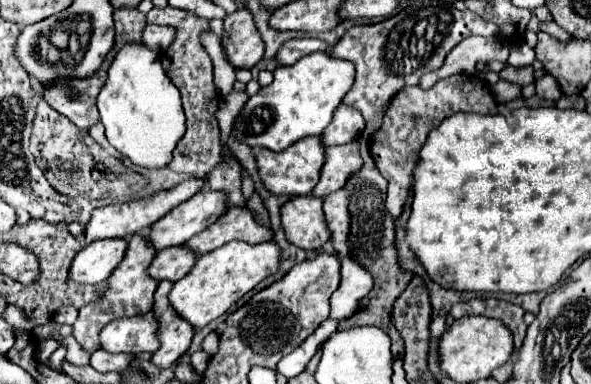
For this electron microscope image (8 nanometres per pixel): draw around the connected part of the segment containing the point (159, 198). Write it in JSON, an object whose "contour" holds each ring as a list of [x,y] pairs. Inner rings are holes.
{"contour":[[[188,180],[178,184],[172,190],[164,190],[158,192],[152,198],[144,198],[144,200],[132,200],[126,204],[114,204],[114,206],[100,206],[92,212],[92,218],[88,220],[86,228],[84,228],[84,242],[96,242],[96,240],[106,240],[106,238],[122,238],[128,240],[132,234],[140,234],[144,230],[148,230],[156,220],[160,220],[160,216],[168,214],[172,208],[176,208],[180,202],[192,198],[196,192],[200,192],[200,188],[204,186],[204,180]]]}

